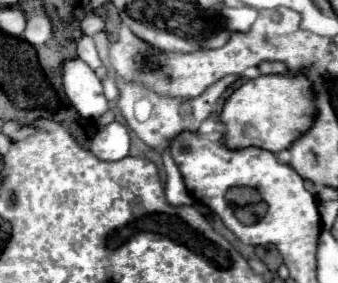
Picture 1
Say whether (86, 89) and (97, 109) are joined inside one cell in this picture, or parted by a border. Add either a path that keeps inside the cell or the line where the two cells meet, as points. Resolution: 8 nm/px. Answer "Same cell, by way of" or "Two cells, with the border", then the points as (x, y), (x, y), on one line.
Same cell, by way of (88, 99)

